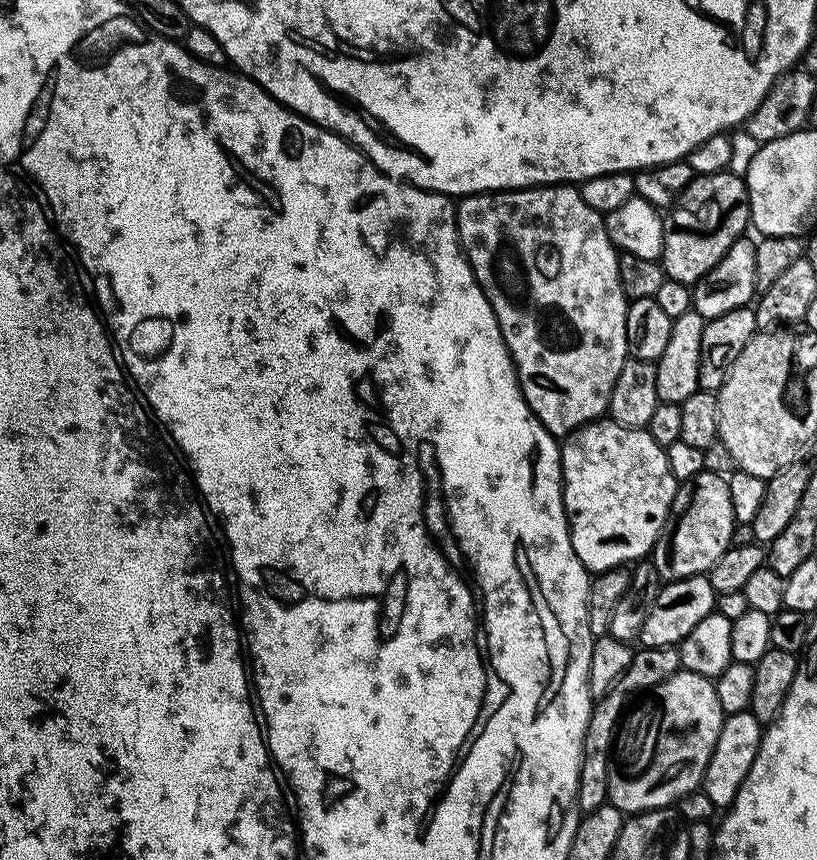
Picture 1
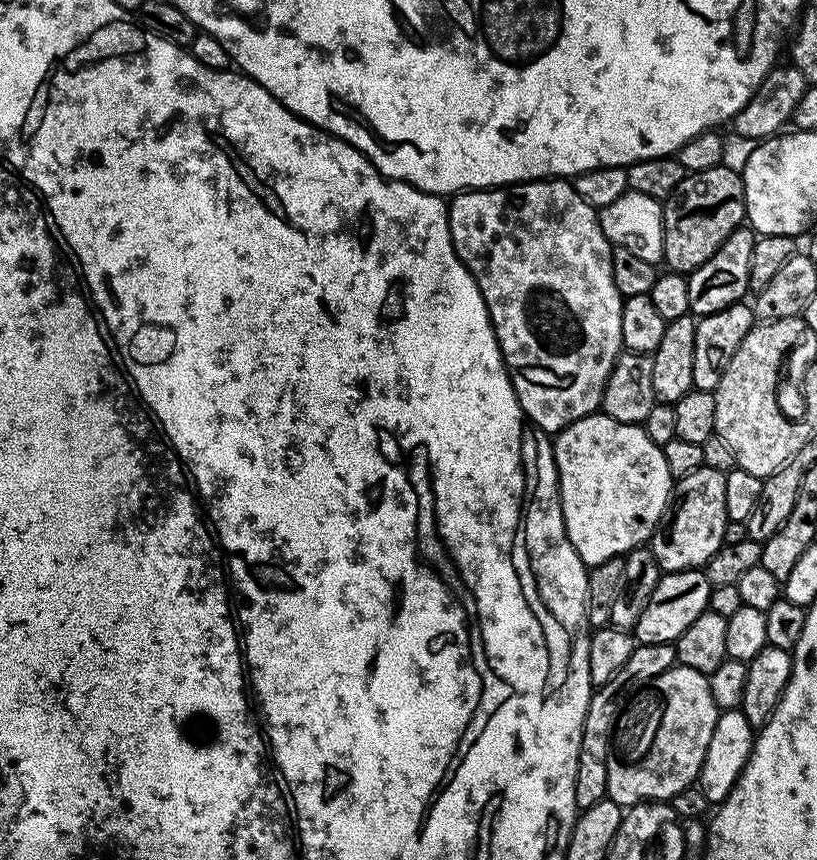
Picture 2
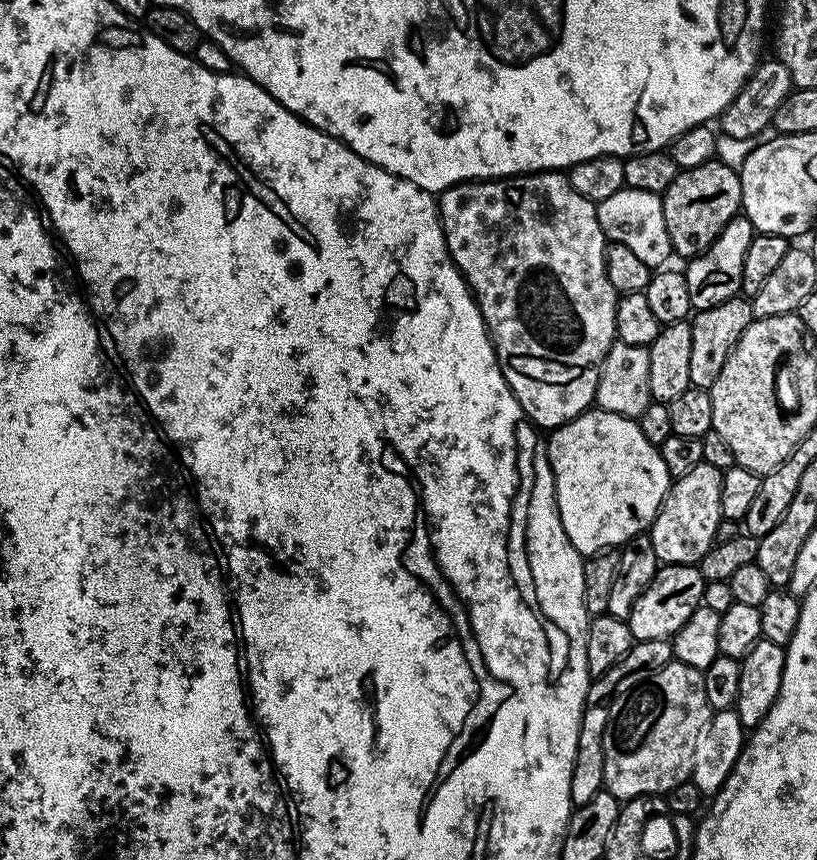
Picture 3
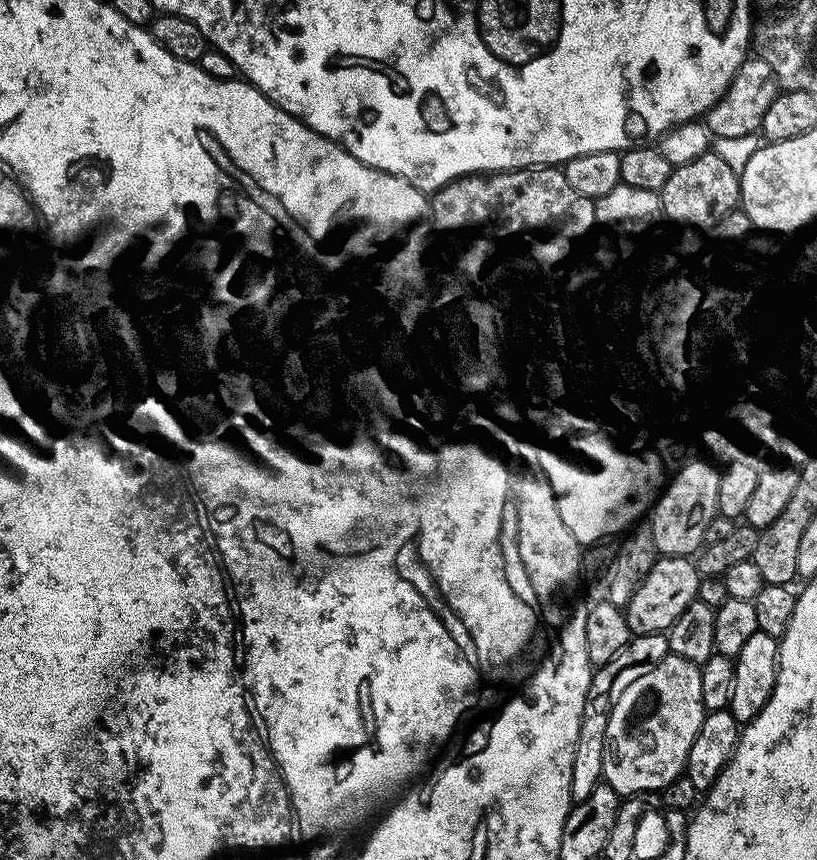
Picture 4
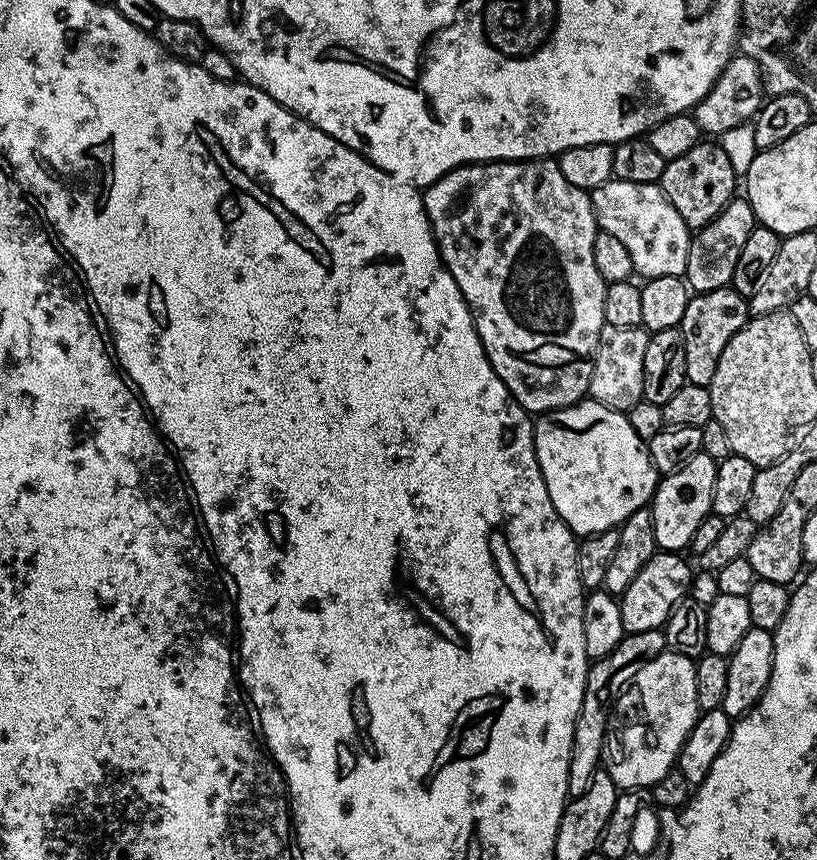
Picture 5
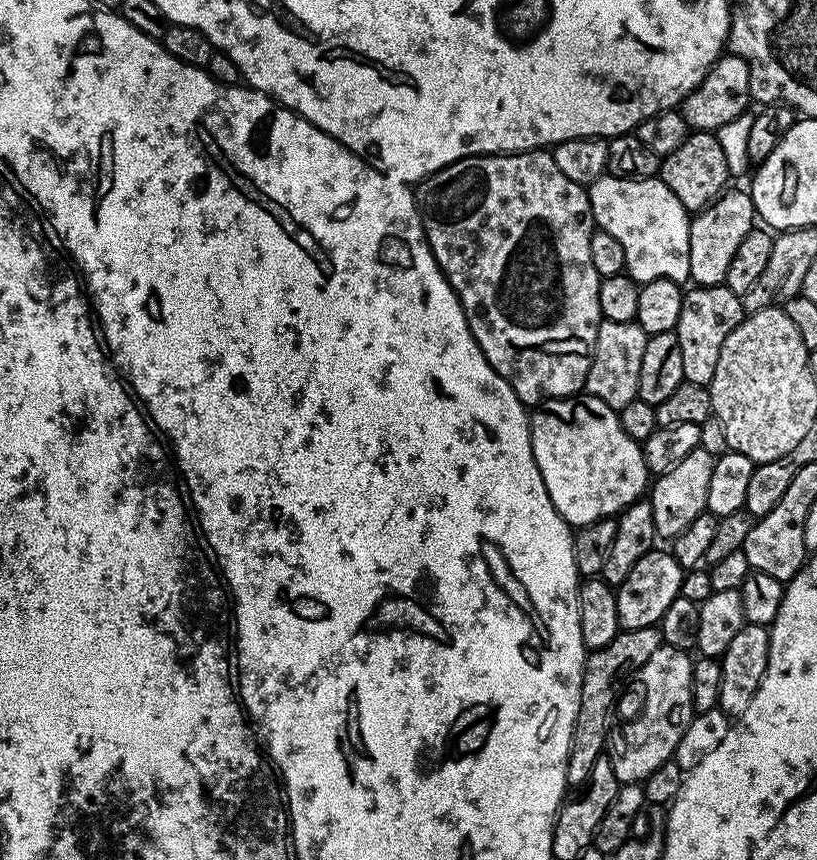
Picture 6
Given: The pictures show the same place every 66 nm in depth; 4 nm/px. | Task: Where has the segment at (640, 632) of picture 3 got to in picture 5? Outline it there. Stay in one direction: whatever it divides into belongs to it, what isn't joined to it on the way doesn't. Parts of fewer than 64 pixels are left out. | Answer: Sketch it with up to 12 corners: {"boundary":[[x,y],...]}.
{"boundary":[[658,550],[619,597],[625,633],[663,629],[694,568]]}

